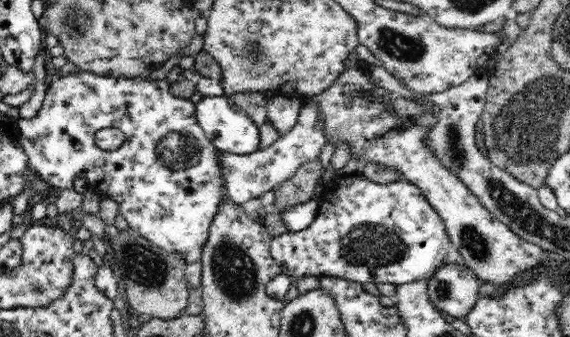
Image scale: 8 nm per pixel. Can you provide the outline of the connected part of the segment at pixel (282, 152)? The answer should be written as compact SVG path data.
M307 95L302 98L304 102L299 113L298 123L286 135L278 138L278 141L274 142L273 146L244 156L228 152L222 153L220 162L222 176L225 176L227 198L234 204L242 205L244 202L248 202L250 198L260 198L265 192L274 191L285 181L288 181L305 163L314 163L314 160L318 160L320 157L321 150L323 150L326 142L326 123L322 121L322 112L318 111L316 95Z

